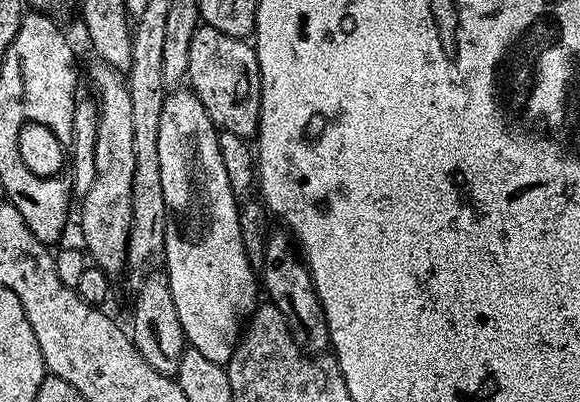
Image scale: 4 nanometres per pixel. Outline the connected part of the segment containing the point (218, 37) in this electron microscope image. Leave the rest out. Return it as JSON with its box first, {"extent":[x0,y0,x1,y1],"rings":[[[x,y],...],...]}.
{"extent":[187,25,261,138],"rings":[[[198,25],[188,51],[187,84],[199,102],[203,102],[203,110],[207,110],[218,130],[242,138],[256,137],[261,117],[261,75],[252,43],[242,37],[223,34],[209,25]]]}

